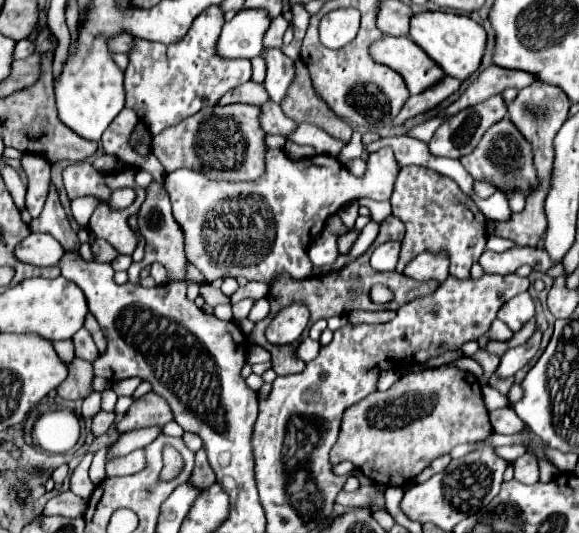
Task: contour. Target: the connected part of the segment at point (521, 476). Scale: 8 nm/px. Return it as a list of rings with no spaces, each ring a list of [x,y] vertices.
[[[525,452],[521,458],[517,458],[513,462],[513,468],[515,468],[515,480],[519,480],[523,484],[539,482],[539,464],[537,464],[535,456],[531,458],[529,452]]]

